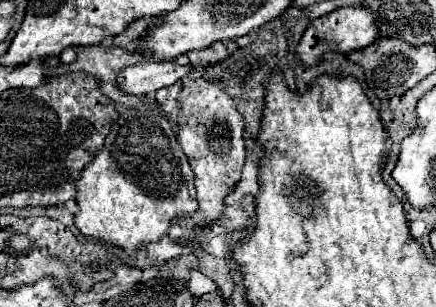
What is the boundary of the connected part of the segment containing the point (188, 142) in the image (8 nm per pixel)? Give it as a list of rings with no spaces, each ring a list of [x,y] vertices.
[[[215,42],[207,48],[193,50],[187,54],[191,58],[191,64],[195,72],[187,78],[183,78],[183,88],[179,94],[181,104],[181,120],[179,124],[179,144],[189,158],[189,164],[195,172],[195,190],[199,200],[199,210],[193,216],[183,216],[173,224],[169,230],[169,238],[175,244],[181,244],[185,240],[197,242],[197,234],[215,224],[225,210],[225,196],[229,196],[235,188],[235,184],[241,180],[241,172],[245,166],[245,144],[243,144],[243,116],[237,112],[233,100],[223,92],[219,82],[207,82],[203,78],[203,68],[209,64],[221,62],[221,58],[227,56],[227,50],[223,42]]]

